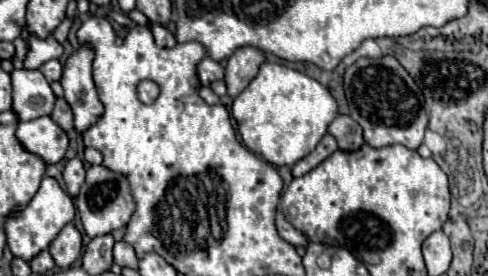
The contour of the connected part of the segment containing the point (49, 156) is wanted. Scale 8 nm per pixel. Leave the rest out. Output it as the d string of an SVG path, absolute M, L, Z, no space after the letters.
M49 115L19 123L17 139L27 151L37 153L47 165L59 163L69 147L67 133Z

